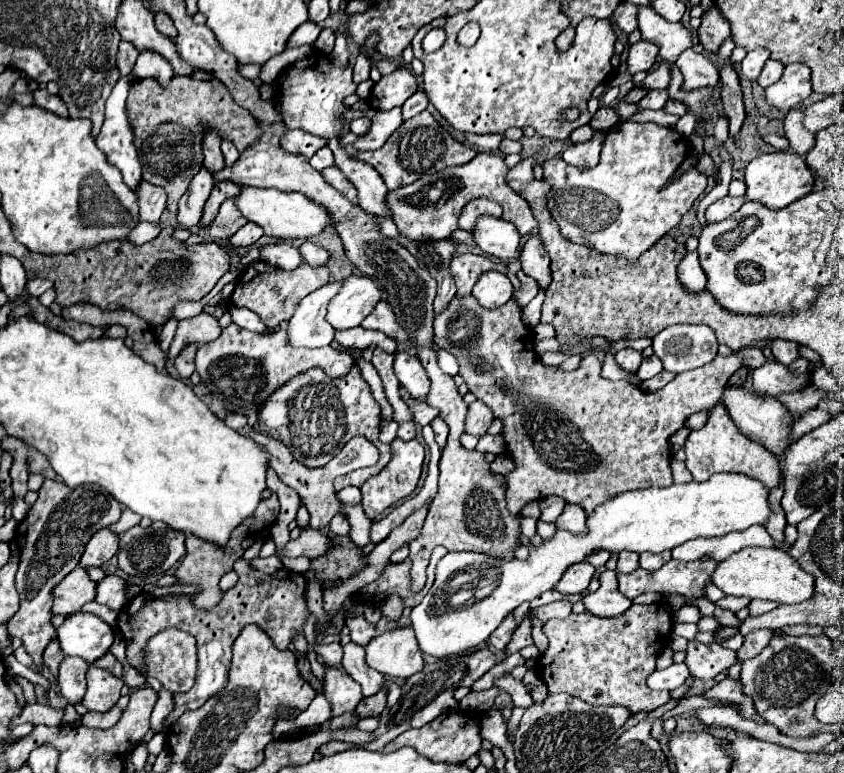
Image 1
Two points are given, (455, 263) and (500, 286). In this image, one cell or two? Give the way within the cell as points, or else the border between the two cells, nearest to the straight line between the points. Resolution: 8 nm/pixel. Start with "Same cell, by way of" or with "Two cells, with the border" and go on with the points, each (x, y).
Two cells, with the border (471, 295), (474, 284), (476, 284), (476, 282), (480, 279), (480, 276), (482, 276), (482, 274), (485, 274), (486, 272), (496, 271), (507, 275)

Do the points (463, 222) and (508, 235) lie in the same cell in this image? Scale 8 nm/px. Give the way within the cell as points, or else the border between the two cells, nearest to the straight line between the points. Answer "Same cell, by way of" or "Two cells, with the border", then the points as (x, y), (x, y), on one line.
Two cells, with the border (469, 231), (472, 228), (474, 228), (475, 221), (484, 214), (492, 215), (495, 217), (502, 217)

